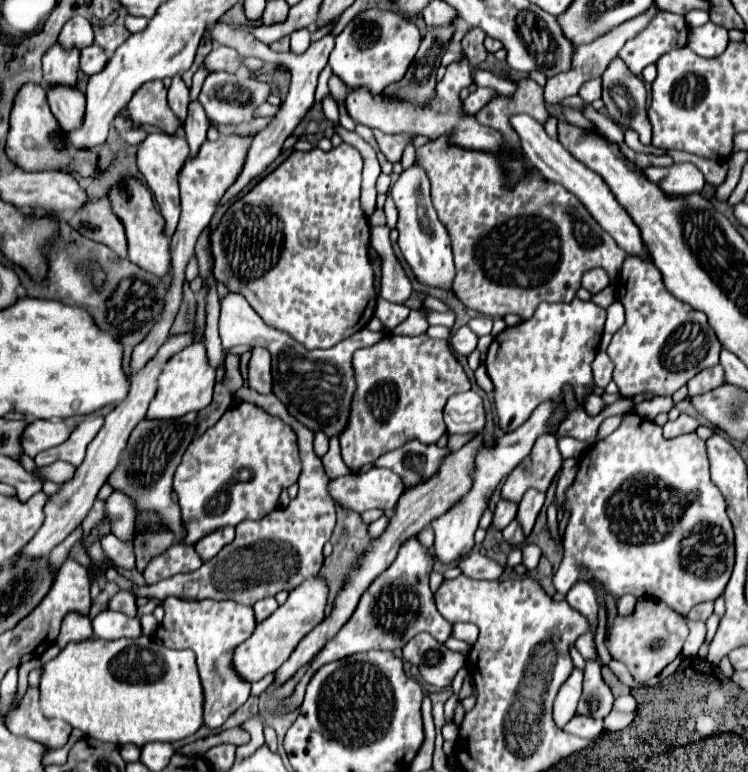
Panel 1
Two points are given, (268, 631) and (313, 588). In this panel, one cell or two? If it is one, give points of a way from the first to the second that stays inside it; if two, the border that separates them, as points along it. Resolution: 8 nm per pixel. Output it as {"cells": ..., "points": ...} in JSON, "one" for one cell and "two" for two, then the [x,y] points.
{"cells":"one","points":[[291,618]]}

